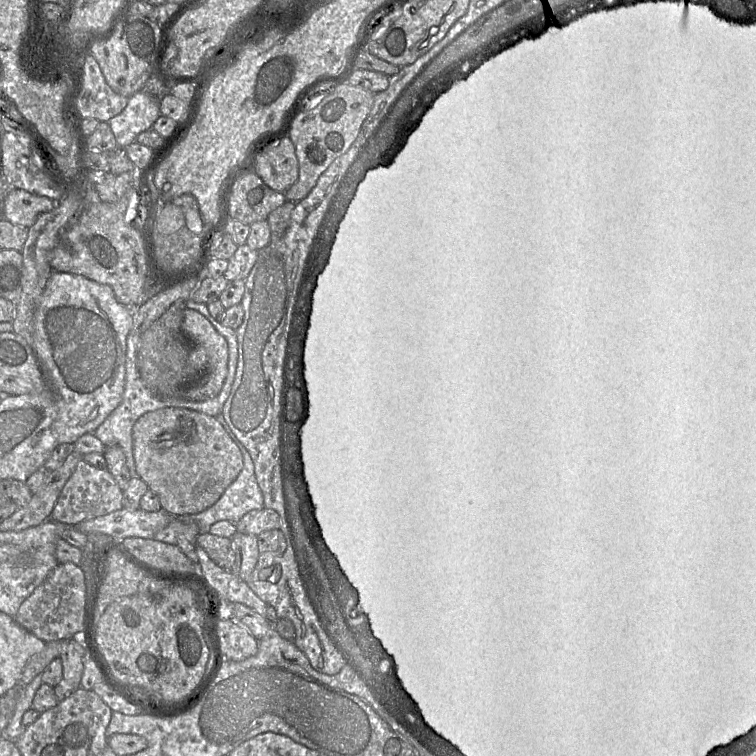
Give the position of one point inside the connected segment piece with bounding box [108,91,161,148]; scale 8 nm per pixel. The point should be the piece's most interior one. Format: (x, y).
(142, 110)

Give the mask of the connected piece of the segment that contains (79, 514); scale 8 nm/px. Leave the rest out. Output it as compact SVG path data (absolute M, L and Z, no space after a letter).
M81 458L61 490L50 519L68 525L77 525L123 507L123 490L120 489L112 474L106 468L96 468Z

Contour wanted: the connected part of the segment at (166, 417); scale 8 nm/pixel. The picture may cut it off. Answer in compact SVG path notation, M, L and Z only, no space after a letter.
M161 408L140 416L132 428L135 473L155 492L162 509L173 516L191 515L212 506L243 467L239 447L213 416L186 408Z

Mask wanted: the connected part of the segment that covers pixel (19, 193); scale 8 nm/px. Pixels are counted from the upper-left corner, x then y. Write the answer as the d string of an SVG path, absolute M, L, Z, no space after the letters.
M14 188L5 198L4 217L13 225L29 228L40 214L49 212L54 207L55 202L45 196Z

